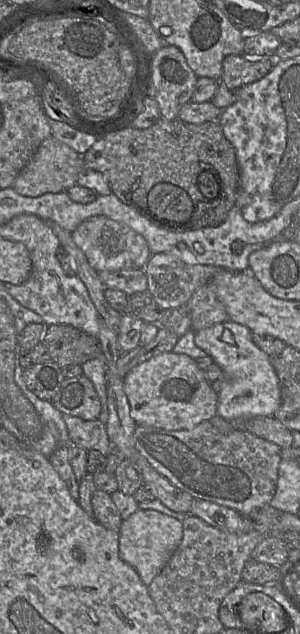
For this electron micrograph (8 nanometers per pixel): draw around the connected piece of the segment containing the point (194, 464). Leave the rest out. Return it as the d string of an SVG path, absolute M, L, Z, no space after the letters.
M209 421L190 430L170 431L137 425L133 434L137 451L173 485L195 499L210 501L247 516L272 500L277 486L281 448L250 432L219 432Z

